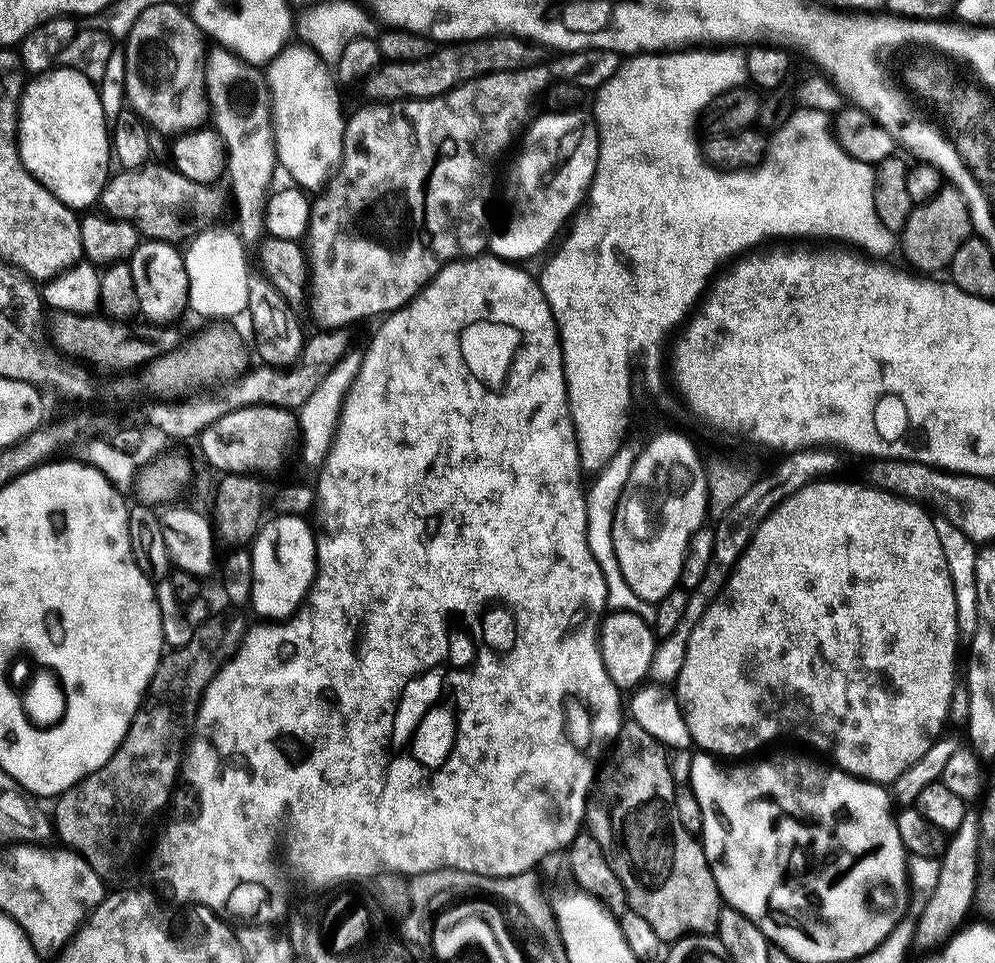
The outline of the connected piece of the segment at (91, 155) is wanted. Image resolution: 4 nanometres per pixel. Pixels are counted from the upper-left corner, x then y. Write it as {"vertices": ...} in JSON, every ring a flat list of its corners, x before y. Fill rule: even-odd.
{"vertices":[[53,67,51,70,33,75,31,79,24,85,24,93,20,95,20,114,18,117,18,147,20,149,20,160,26,166,28,173,33,176,40,185,46,190,50,190,50,194,54,194,54,198,58,198,67,208,73,210,88,210,91,204,95,205,99,201,105,184,110,179,110,171,108,172,108,163,113,163,113,141,110,139,110,120,104,117,104,104,100,101,100,96,96,93,97,85,86,79,82,74,78,74,72,68]]}

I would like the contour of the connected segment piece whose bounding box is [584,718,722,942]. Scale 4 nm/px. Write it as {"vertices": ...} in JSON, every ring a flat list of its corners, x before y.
{"vertices":[[625,719,606,759,599,765,588,793,588,803,584,806,586,831,596,839,598,846,602,846,610,870,618,874,618,882,622,882,626,890,629,909,650,922,661,942,715,933,720,927,722,907,718,882,714,882,712,865,706,858,703,843,695,835,692,837,680,821,680,812,676,809,676,780,672,777,668,756,669,749,658,743,654,734,642,730,636,720]]}

